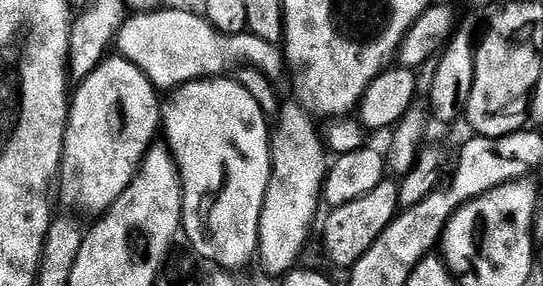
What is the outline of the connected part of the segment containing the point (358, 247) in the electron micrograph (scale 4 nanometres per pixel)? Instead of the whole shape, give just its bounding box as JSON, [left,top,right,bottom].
[322,177,400,269]

